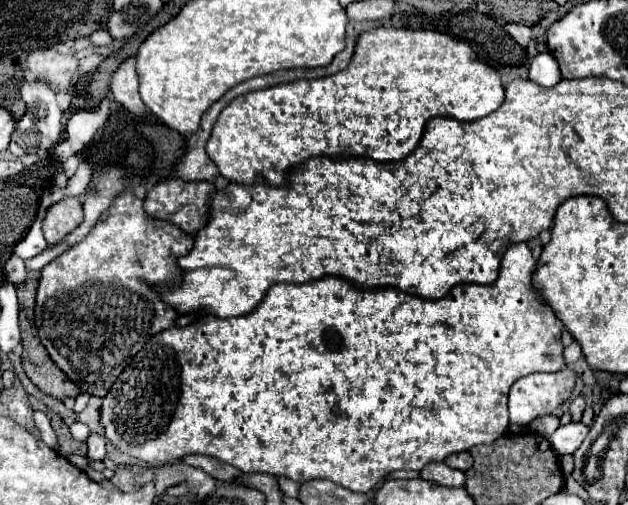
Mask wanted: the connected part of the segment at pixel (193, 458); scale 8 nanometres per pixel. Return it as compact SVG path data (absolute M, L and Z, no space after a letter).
M189 455L189 457L181 459L181 461L185 461L187 465L193 465L193 467L199 467L199 469L207 471L209 475L213 475L213 477L219 479L219 481L233 481L235 477L241 475L235 467L225 465L225 463L221 463L219 459L205 457L205 455Z

